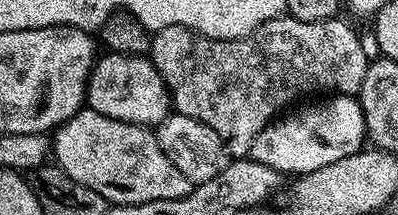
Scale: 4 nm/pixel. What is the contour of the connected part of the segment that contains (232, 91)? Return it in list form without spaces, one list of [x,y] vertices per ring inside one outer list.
[[[281,16],[262,24],[245,38],[207,38],[186,26],[167,26],[151,35],[150,57],[168,85],[175,113],[190,116],[214,128],[224,141],[224,149],[233,159],[240,160],[251,151],[258,132],[268,126],[278,112],[291,107],[295,98],[312,94],[315,90],[332,90],[328,92],[340,96],[359,95],[362,80],[366,80],[369,60],[362,50],[361,35],[356,35],[342,18],[337,16],[327,18],[325,22],[307,22]]]

